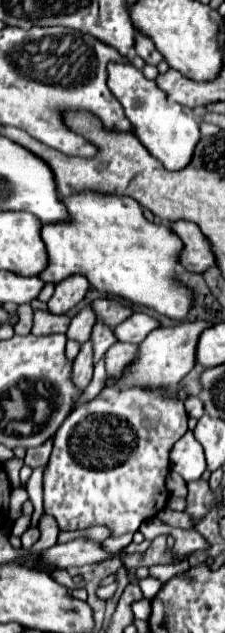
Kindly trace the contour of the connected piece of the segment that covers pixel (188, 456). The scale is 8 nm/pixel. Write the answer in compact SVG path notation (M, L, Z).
M187 432L171 450L173 472L181 474L185 480L199 480L205 472L205 456L201 444L195 440L193 432Z

